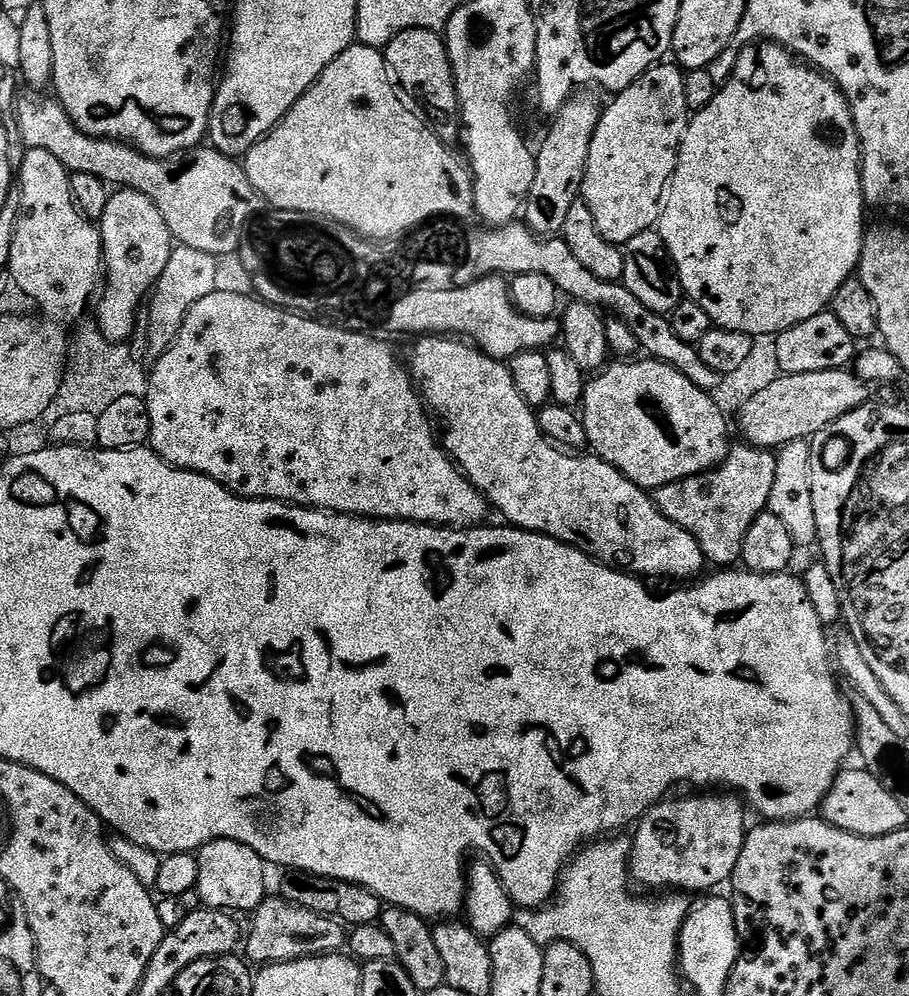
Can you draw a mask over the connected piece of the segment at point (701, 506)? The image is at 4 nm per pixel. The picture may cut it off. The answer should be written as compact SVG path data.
M747 442L733 443L728 456L719 466L697 476L688 476L673 484L655 489L654 499L662 514L698 542L704 559L712 566L736 566L744 554L746 534L754 522L766 511L770 490L774 490L776 452L754 448Z

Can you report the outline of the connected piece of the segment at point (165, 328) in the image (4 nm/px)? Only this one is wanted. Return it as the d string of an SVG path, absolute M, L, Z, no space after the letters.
M184 245L173 247L172 254L166 268L162 272L155 287L151 289L146 312L146 348L143 359L155 362L174 343L181 332L182 322L194 302L216 291L216 270L218 258L205 254L200 250L193 250Z

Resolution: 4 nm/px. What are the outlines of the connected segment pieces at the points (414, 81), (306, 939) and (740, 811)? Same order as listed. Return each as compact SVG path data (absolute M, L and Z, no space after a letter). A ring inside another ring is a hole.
M430 28L402 30L402 34L395 36L388 43L388 47L383 49L383 53L384 60L398 81L403 95L409 101L416 100L415 107L422 110L442 143L455 145L455 140L457 143L462 136L462 121L456 83L448 57L448 46L444 43L443 35Z
M283 898L275 899L264 899L251 917L252 929L249 932L247 929L246 944L248 940L247 959L253 965L281 964L287 960L301 960L303 956L330 956L345 947L345 925L302 906L294 906Z
M720 790L715 794L692 794L696 796L680 796L677 800L673 798L665 798L659 804L653 806L650 811L635 825L634 833L631 837L632 850L628 853L628 875L633 881L636 880L644 888L660 888L656 890L679 890L684 894L708 894L719 884L727 885L731 881L734 874L734 866L738 866L738 854L742 854L742 846L746 835L746 823L744 824L744 812L746 813L746 805L739 795L729 794L727 791Z

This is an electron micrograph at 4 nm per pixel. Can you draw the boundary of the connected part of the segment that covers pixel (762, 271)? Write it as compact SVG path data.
M757 42L737 51L736 65L728 81L719 85L709 104L689 119L688 129L680 143L672 183L668 185L658 231L662 242L666 242L670 258L676 264L685 297L698 302L698 306L710 314L715 327L738 330L753 338L775 338L790 330L790 326L798 326L798 322L806 322L806 318L814 318L814 314L825 311L840 287L853 279L860 267L860 255L864 249L864 211L866 205L860 177L860 135L856 132L852 108L844 97L844 91L835 80L829 80L823 72L801 62L780 44Z

